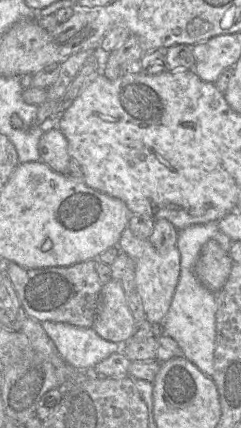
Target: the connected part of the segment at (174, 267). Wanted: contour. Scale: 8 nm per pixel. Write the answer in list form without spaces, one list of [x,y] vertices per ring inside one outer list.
[[[127,227],[119,240],[121,252],[129,255],[134,261],[136,273],[136,291],[141,297],[146,319],[153,323],[162,323],[169,311],[176,286],[180,277],[181,255],[176,247],[167,253],[159,253],[149,239],[141,239]]]

